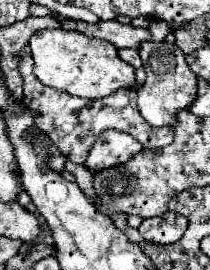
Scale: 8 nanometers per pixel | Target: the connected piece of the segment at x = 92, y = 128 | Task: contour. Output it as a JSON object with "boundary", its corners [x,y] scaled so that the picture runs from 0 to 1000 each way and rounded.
{"boundary":[[[133,163],[86,193],[86,259],[114,296],[114,370],[105,378],[143,400],[162,430],[162,467],[219,489],[238,519],[257,526],[257,541],[276,541],[352,607],[400,607],[467,496],[524,474],[610,489],[619,504],[657,511],[686,533],[686,548],[771,548],[810,533],[829,511],[819,481],[733,481],[667,430],[657,385],[648,385],[648,333],[562,333],[562,348],[533,348],[524,363],[476,363],[476,370],[314,356],[305,341],[276,341],[181,304],[181,289],[152,267],[152,200],[143,200]]]}

